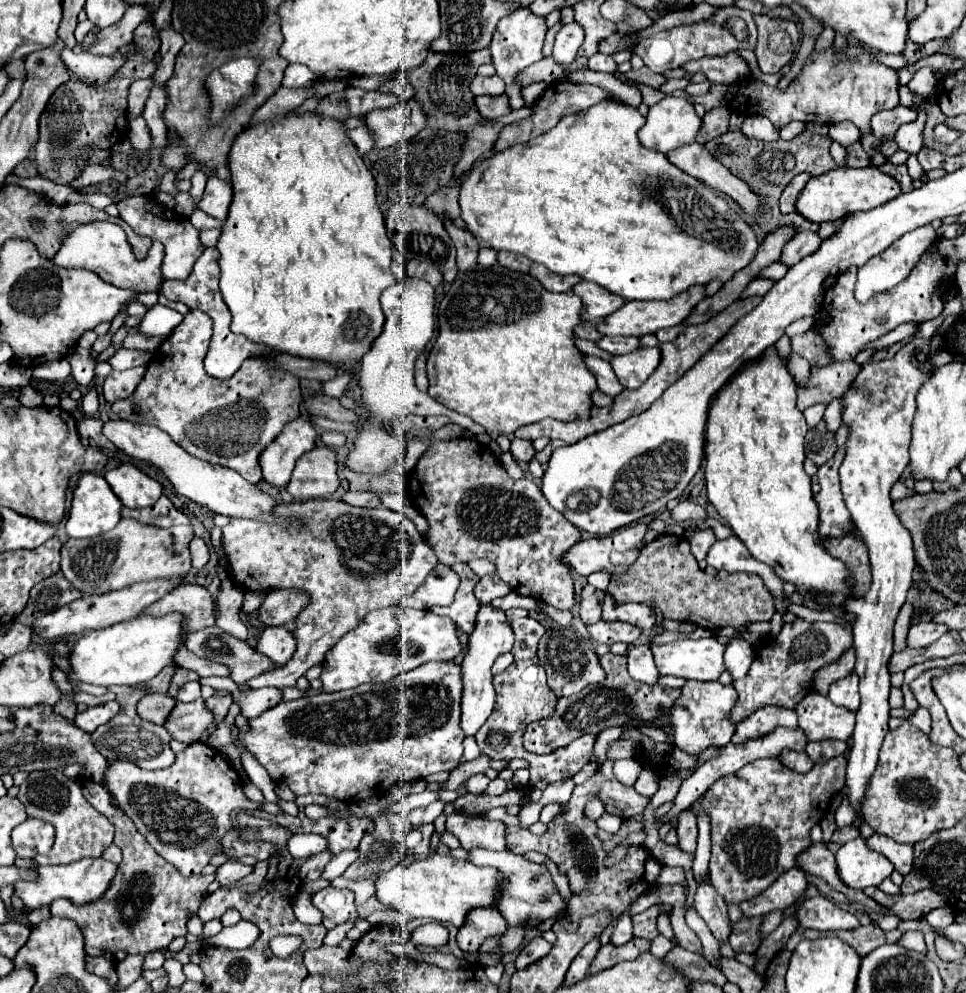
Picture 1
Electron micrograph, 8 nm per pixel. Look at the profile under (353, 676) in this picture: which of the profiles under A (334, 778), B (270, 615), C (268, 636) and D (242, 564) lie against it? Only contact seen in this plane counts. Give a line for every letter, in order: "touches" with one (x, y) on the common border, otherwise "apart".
A: touches (388, 680)
B: apart
C: apart
D: touches (356, 626)

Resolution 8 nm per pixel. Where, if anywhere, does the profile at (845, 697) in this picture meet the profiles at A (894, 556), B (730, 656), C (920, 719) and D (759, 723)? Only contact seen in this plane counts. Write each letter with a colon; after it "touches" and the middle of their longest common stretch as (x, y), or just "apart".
A: touches (858, 689)
B: apart
C: apart
D: apart

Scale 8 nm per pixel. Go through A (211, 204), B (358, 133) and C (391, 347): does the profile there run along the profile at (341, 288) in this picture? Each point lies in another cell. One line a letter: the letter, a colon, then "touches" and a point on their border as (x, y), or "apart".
A: touches (231, 200)
B: touches (353, 144)
C: touches (382, 326)

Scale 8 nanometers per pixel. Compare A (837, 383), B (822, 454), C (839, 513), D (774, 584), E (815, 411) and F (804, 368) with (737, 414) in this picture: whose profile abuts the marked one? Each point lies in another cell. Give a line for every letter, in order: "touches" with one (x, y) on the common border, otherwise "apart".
A: touches (795, 400)
B: touches (804, 442)
C: touches (818, 516)
D: touches (757, 559)
E: touches (805, 420)
F: touches (790, 373)

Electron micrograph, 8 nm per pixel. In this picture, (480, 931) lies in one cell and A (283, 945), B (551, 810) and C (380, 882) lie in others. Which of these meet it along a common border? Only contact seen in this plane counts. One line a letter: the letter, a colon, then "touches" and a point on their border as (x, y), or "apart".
A: apart
B: apart
C: touches (470, 911)

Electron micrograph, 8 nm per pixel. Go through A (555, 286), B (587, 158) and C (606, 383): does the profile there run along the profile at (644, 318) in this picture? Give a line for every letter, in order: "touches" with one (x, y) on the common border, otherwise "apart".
A: apart
B: touches (664, 299)
C: apart

